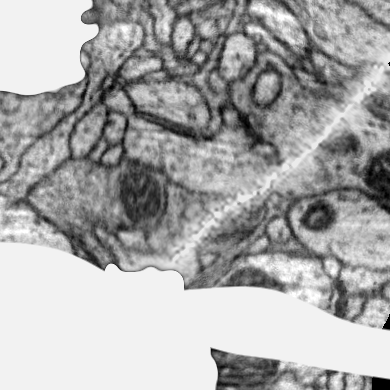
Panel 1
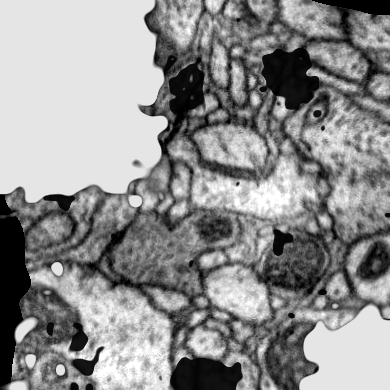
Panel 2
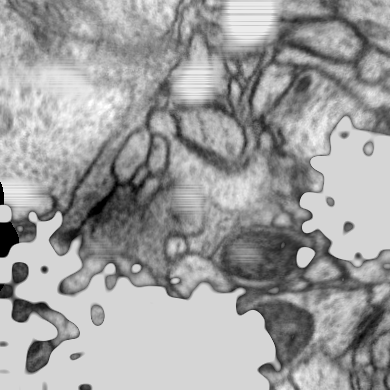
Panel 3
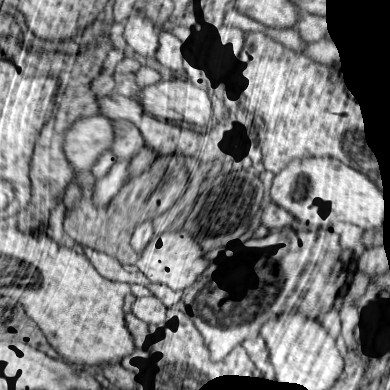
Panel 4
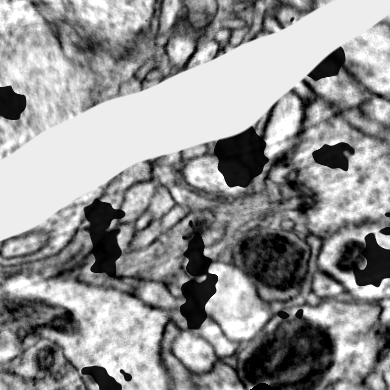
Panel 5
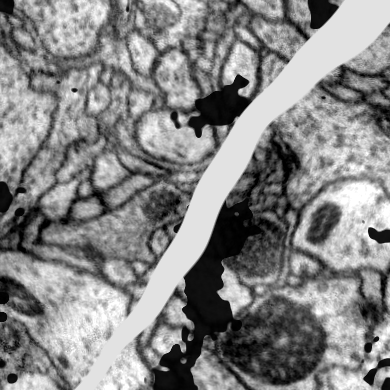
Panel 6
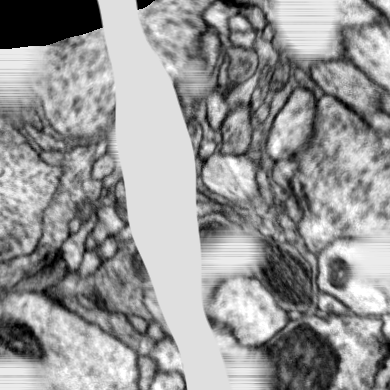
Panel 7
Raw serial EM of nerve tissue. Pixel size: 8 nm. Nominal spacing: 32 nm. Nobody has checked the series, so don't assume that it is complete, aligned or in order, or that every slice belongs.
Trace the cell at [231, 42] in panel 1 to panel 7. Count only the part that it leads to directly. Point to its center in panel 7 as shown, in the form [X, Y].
[292, 126]

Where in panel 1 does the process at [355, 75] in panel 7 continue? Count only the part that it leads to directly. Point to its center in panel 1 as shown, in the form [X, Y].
[276, 16]

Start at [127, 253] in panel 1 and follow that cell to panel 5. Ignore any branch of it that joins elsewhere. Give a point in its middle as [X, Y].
[221, 291]

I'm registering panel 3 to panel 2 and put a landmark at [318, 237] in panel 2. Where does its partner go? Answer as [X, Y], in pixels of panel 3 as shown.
[292, 230]

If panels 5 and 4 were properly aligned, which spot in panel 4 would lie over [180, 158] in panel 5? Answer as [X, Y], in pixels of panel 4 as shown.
[137, 89]

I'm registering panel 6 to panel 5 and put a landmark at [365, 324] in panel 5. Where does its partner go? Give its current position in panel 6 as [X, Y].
[349, 300]

